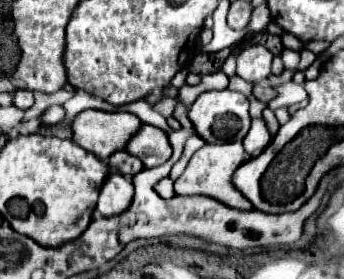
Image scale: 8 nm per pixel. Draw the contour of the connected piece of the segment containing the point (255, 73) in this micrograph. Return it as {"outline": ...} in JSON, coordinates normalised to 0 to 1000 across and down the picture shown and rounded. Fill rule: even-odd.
{"outline":[[[724,161],[689,197],[689,269],[724,297],[753,297],[788,269],[794,197],[765,161]]]}

